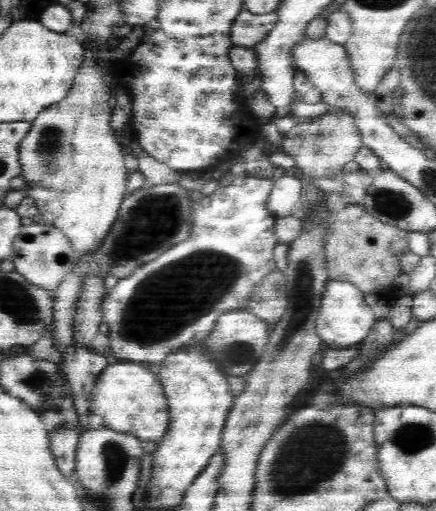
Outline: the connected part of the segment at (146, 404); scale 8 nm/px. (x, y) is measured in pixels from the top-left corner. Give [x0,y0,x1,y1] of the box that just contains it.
[91,362,169,441]

